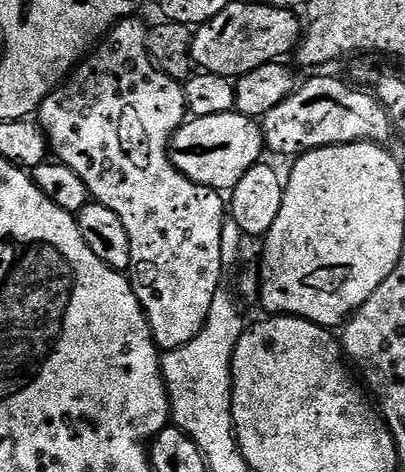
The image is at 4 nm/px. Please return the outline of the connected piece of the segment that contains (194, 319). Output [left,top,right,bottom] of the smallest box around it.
[36,17,228,352]

